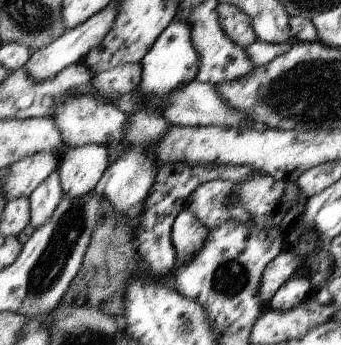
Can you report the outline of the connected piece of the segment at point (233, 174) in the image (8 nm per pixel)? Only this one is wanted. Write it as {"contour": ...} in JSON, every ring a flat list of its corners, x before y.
{"contour":[[171,163,156,168,155,181,151,185,151,191,143,203,143,211,135,221,135,237,137,251,139,251,145,268,149,273,165,275,174,271,176,251,171,241,171,230,175,218,187,205,189,196,202,183,215,179,229,179,233,183,241,183,241,179,247,179,255,175,251,167,189,167,189,163]]}

